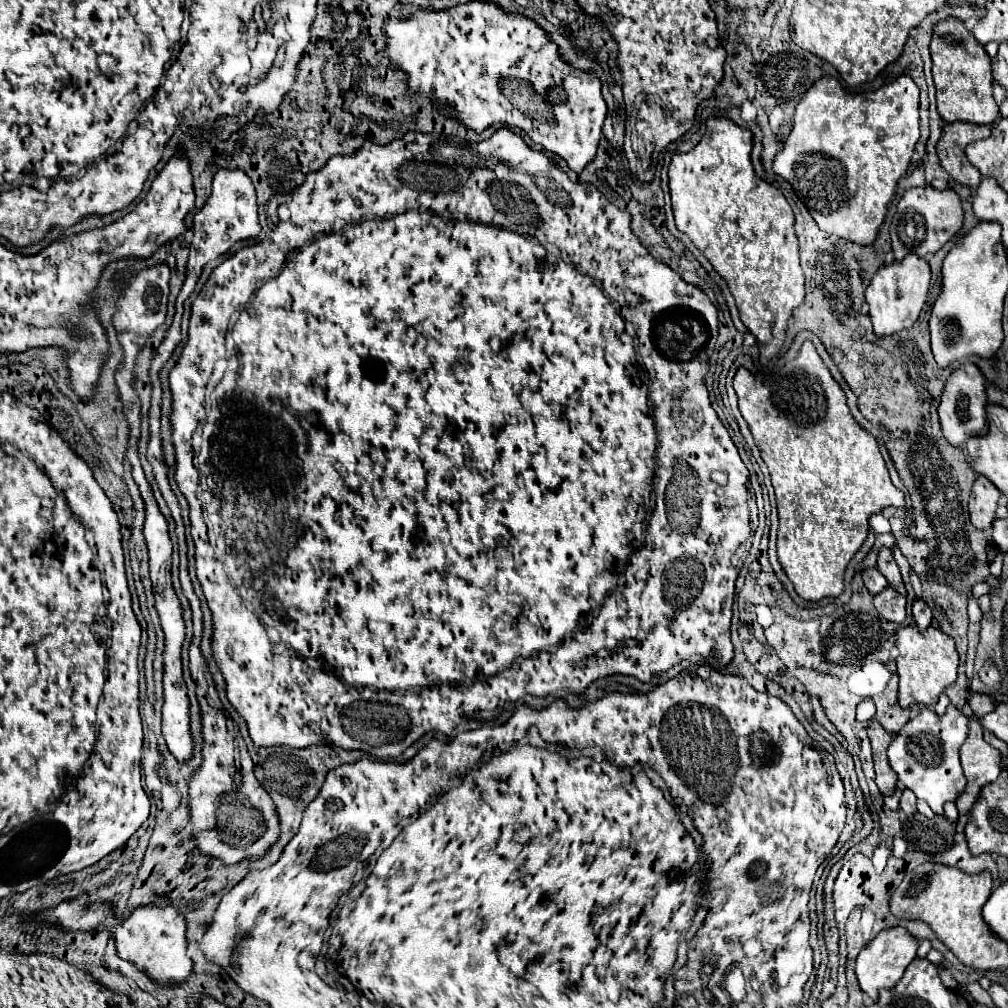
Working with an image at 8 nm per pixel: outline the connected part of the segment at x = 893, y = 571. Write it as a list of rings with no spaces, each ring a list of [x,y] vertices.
[[[880,549],[878,553],[878,571],[888,579],[890,587],[894,587],[900,595],[906,595],[906,589],[904,589],[904,583],[902,583],[902,577],[900,577],[900,569],[892,557],[892,549]]]

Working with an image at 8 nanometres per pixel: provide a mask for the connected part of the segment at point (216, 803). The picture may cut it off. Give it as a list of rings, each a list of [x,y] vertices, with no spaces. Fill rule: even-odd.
[[[182,541],[180,547],[180,583],[184,589],[184,595],[190,601],[192,607],[192,619],[194,619],[194,639],[190,647],[190,671],[196,681],[196,693],[202,709],[202,733],[204,733],[204,761],[200,765],[200,771],[190,781],[190,795],[188,803],[192,805],[192,833],[194,841],[200,847],[204,855],[212,855],[226,865],[240,863],[244,859],[258,861],[268,853],[268,849],[278,841],[280,837],[280,819],[276,813],[276,807],[266,793],[266,789],[258,783],[254,777],[254,763],[248,755],[246,743],[240,735],[240,731],[230,725],[230,719],[218,699],[216,683],[212,673],[208,671],[206,659],[200,651],[202,641],[202,609],[200,601],[192,589],[192,581],[188,577],[188,547],[186,541]]]

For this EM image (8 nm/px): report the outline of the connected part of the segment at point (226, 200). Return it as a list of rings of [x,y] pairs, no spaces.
[[[220,169],[214,175],[214,183],[212,183],[212,195],[208,197],[206,205],[194,215],[194,241],[190,245],[190,259],[188,259],[188,273],[186,273],[186,281],[182,285],[182,291],[178,295],[176,301],[176,315],[174,315],[174,323],[168,329],[162,345],[156,351],[154,357],[154,365],[150,367],[150,381],[152,381],[152,407],[150,407],[150,429],[160,429],[160,405],[162,405],[162,385],[158,379],[158,371],[162,369],[162,365],[166,363],[166,359],[172,357],[174,349],[180,343],[180,319],[182,319],[182,305],[184,299],[188,299],[188,295],[194,291],[196,281],[204,269],[204,265],[210,259],[220,257],[222,253],[226,253],[236,241],[242,239],[250,239],[256,237],[260,233],[260,223],[258,223],[258,207],[256,207],[256,193],[254,193],[254,185],[250,181],[250,177],[240,171],[240,169]]]

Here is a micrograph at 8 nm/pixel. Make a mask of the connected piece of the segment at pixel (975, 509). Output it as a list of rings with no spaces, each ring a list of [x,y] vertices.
[[[978,477],[968,501],[970,521],[976,529],[988,531],[992,527],[992,521],[996,519],[994,513],[998,507],[998,499],[1000,499],[1000,491],[986,477]]]

